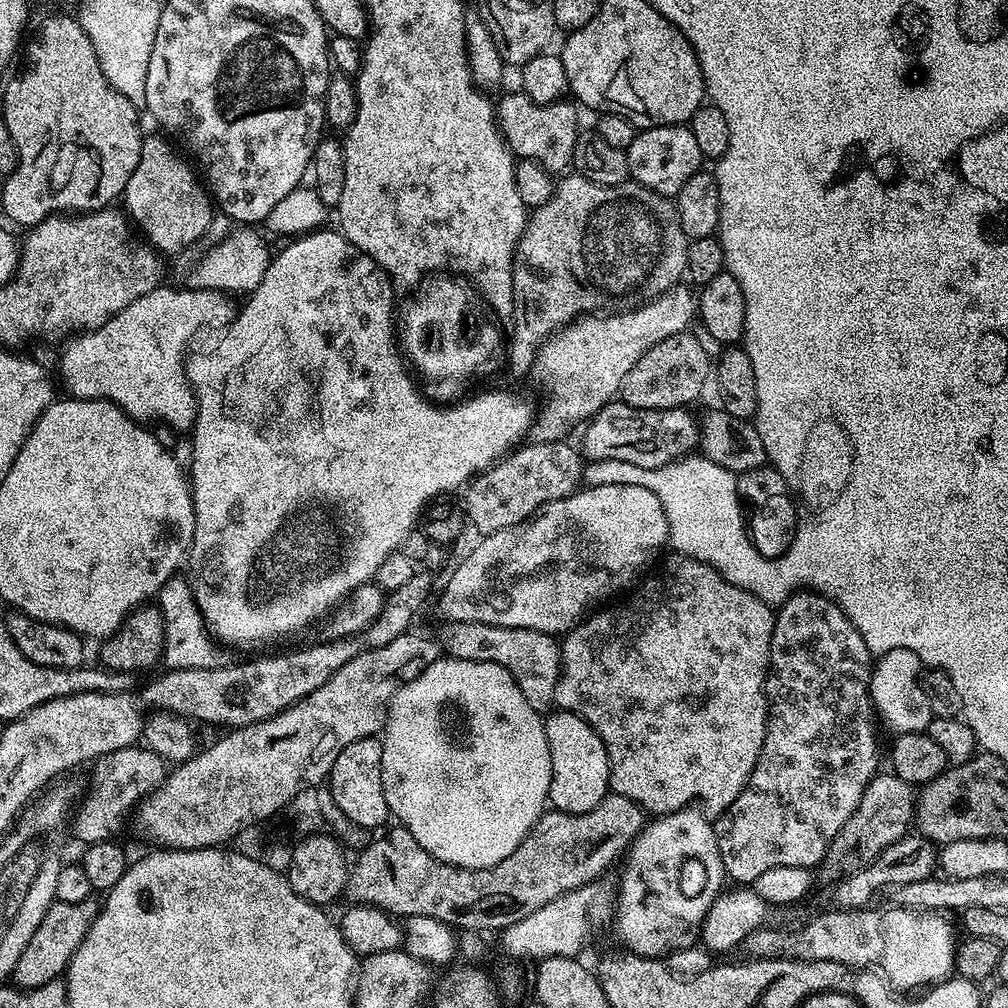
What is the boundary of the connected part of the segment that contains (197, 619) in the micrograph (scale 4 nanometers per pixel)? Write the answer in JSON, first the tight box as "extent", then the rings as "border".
{"extent":[158,579,230,670],"border":[[[187,579],[168,580],[158,597],[158,607],[164,614],[164,655],[165,669],[194,670],[195,668],[224,668],[230,663],[225,649],[214,639],[204,624],[204,616],[198,610],[192,593],[192,585]]]}

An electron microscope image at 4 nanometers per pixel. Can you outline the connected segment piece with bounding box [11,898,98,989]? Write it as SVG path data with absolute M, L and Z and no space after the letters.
M89 898L82 902L62 902L56 900L48 913L42 918L38 930L34 930L34 938L26 942L26 950L22 950L22 958L18 958L16 968L12 971L11 979L19 987L37 988L50 980L63 977L72 955L78 950L82 938L90 930L98 911L95 899Z

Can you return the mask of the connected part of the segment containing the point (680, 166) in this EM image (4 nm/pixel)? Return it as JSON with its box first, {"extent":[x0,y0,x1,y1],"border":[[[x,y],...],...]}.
{"extent":[626,124,702,198],"border":[[[667,124],[637,131],[634,142],[630,142],[626,151],[629,177],[635,183],[669,198],[674,198],[678,190],[686,186],[686,181],[702,168],[698,141],[692,131],[682,124]]]}

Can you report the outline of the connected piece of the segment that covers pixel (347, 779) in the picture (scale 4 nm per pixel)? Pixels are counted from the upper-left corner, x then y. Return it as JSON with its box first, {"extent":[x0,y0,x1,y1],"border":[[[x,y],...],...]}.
{"extent":[330,736,390,830],"border":[[[367,736],[350,742],[350,746],[346,746],[332,764],[330,787],[338,810],[342,810],[342,814],[360,828],[375,830],[390,820],[386,794],[382,790],[381,741],[376,736]]]}

